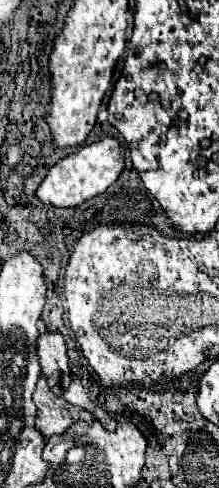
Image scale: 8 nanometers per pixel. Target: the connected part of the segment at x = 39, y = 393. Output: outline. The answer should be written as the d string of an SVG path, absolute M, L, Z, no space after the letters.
M39 376L39 380L37 380L33 402L37 406L35 426L37 426L37 430L41 430L41 434L45 438L65 432L79 418L83 418L87 422L93 420L91 412L87 412L85 408L75 408L73 404L67 404L67 400L63 400L61 396L55 396L51 392L51 388L47 388L45 376Z

